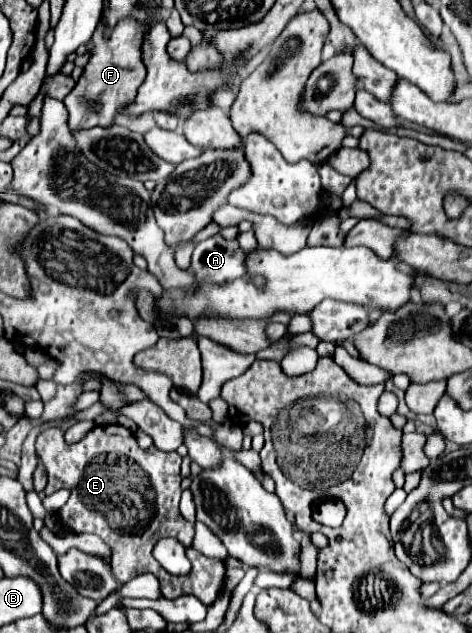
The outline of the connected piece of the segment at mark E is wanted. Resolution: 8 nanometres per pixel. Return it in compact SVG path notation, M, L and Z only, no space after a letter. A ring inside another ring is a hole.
M95 425L79 443L67 445L61 429L47 429L37 437L37 455L47 467L45 493L69 489L69 501L57 511L57 519L65 531L95 533L111 549L111 565L115 577L127 583L139 573L153 573L161 583L167 599L195 595L201 603L211 605L219 593L225 565L211 561L191 547L193 523L179 513L181 499L181 455L165 453L155 445L141 449L135 435L123 425ZM163 537L175 537L185 545L191 561L187 575L167 573L151 555L155 543Z

